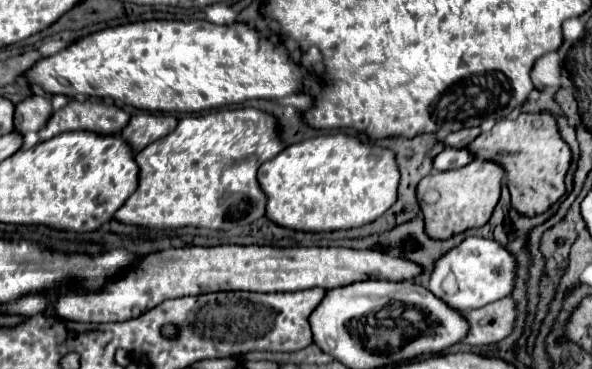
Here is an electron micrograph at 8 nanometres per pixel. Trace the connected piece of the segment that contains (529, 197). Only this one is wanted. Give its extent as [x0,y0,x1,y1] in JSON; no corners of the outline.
[470,112,572,216]

